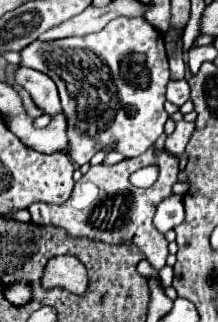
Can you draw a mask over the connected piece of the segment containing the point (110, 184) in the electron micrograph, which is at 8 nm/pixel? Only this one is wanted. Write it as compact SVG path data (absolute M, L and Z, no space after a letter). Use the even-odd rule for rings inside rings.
M150 146L144 154L136 158L126 158L114 166L90 166L90 170L74 184L70 198L64 204L42 204L36 202L28 208L32 214L32 222L40 226L56 226L66 230L72 238L90 238L106 244L128 244L136 246L152 268L158 272L166 264L168 256L168 242L164 234L160 234L154 224L154 212L160 200L172 194L172 184L178 180L178 156L170 154L168 150L156 150ZM158 164L160 176L154 186L150 188L134 188L128 176L146 166Z

